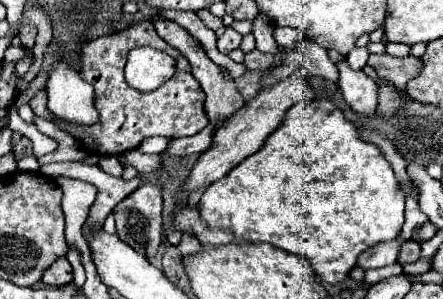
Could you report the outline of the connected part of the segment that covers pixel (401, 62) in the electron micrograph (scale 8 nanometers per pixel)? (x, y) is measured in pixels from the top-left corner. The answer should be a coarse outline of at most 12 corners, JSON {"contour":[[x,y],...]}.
{"contour":[[371,54],[381,80],[405,88],[423,70],[421,58]]}

